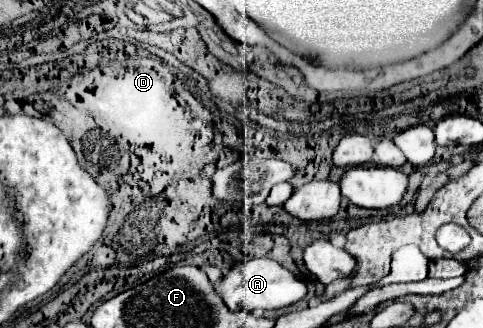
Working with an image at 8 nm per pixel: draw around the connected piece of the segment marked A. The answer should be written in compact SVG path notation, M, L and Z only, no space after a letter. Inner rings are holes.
M248 259L234 265L216 285L216 293L232 311L266 311L266 309L282 309L306 295L306 285L292 271L284 269L274 259Z

